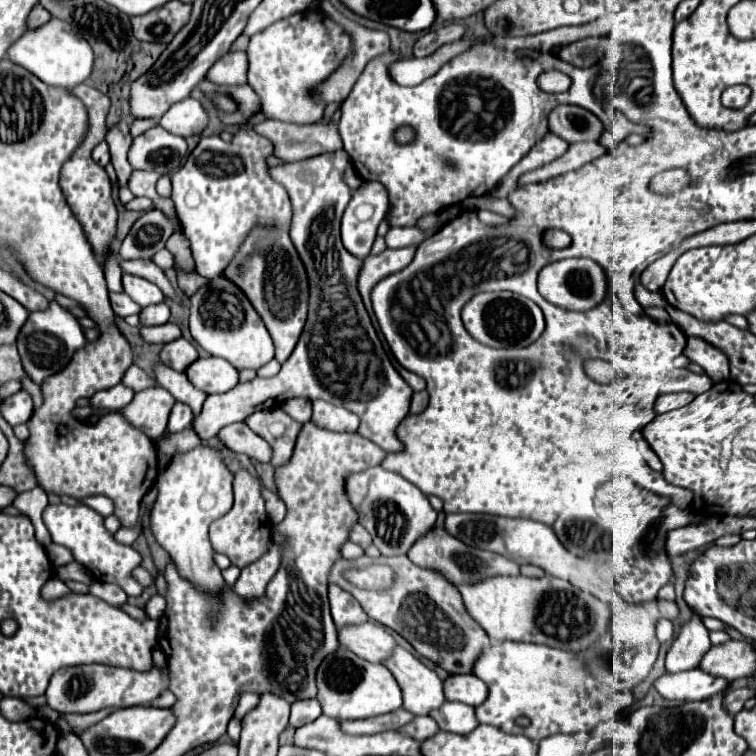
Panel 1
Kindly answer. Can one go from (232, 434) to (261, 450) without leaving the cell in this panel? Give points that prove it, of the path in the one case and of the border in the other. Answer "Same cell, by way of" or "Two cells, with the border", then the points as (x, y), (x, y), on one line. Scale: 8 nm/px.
Same cell, by way of (247, 445)

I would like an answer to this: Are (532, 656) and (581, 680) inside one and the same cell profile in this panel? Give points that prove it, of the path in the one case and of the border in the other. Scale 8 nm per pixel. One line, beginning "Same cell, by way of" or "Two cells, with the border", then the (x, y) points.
Same cell, by way of (561, 680)

